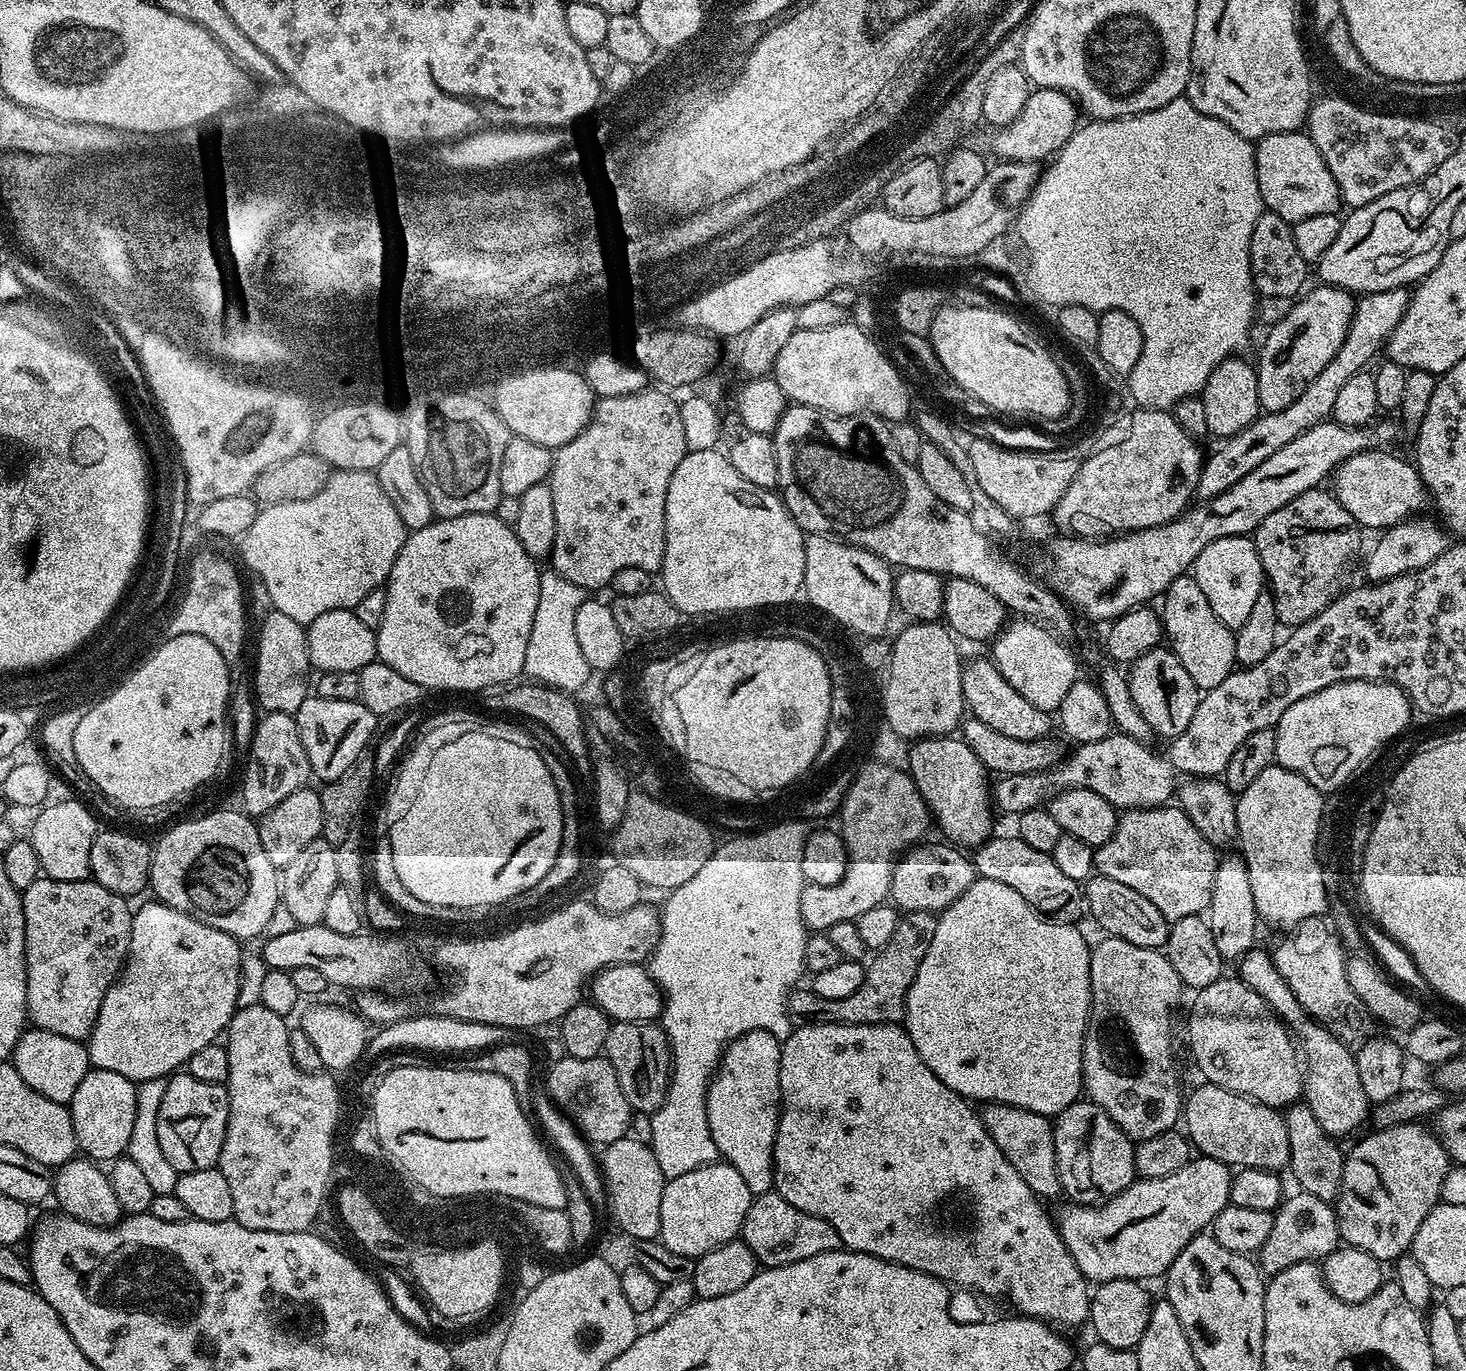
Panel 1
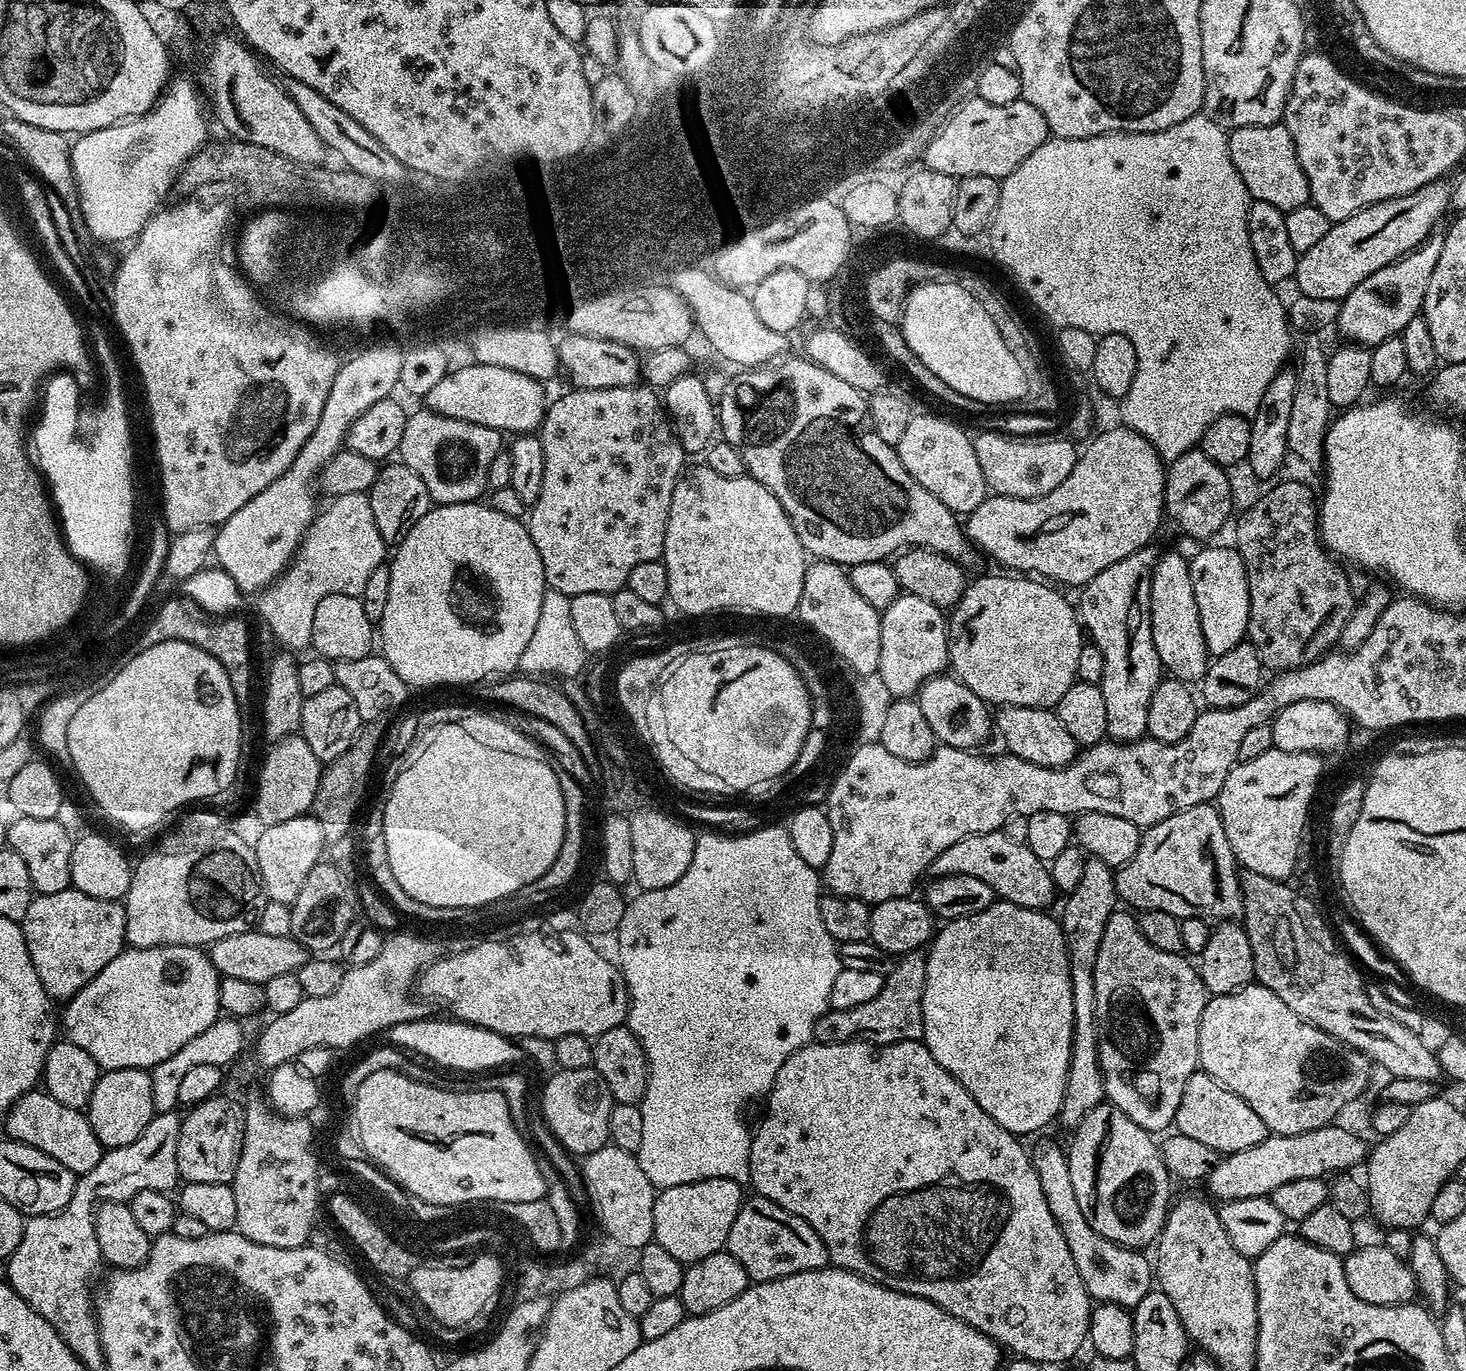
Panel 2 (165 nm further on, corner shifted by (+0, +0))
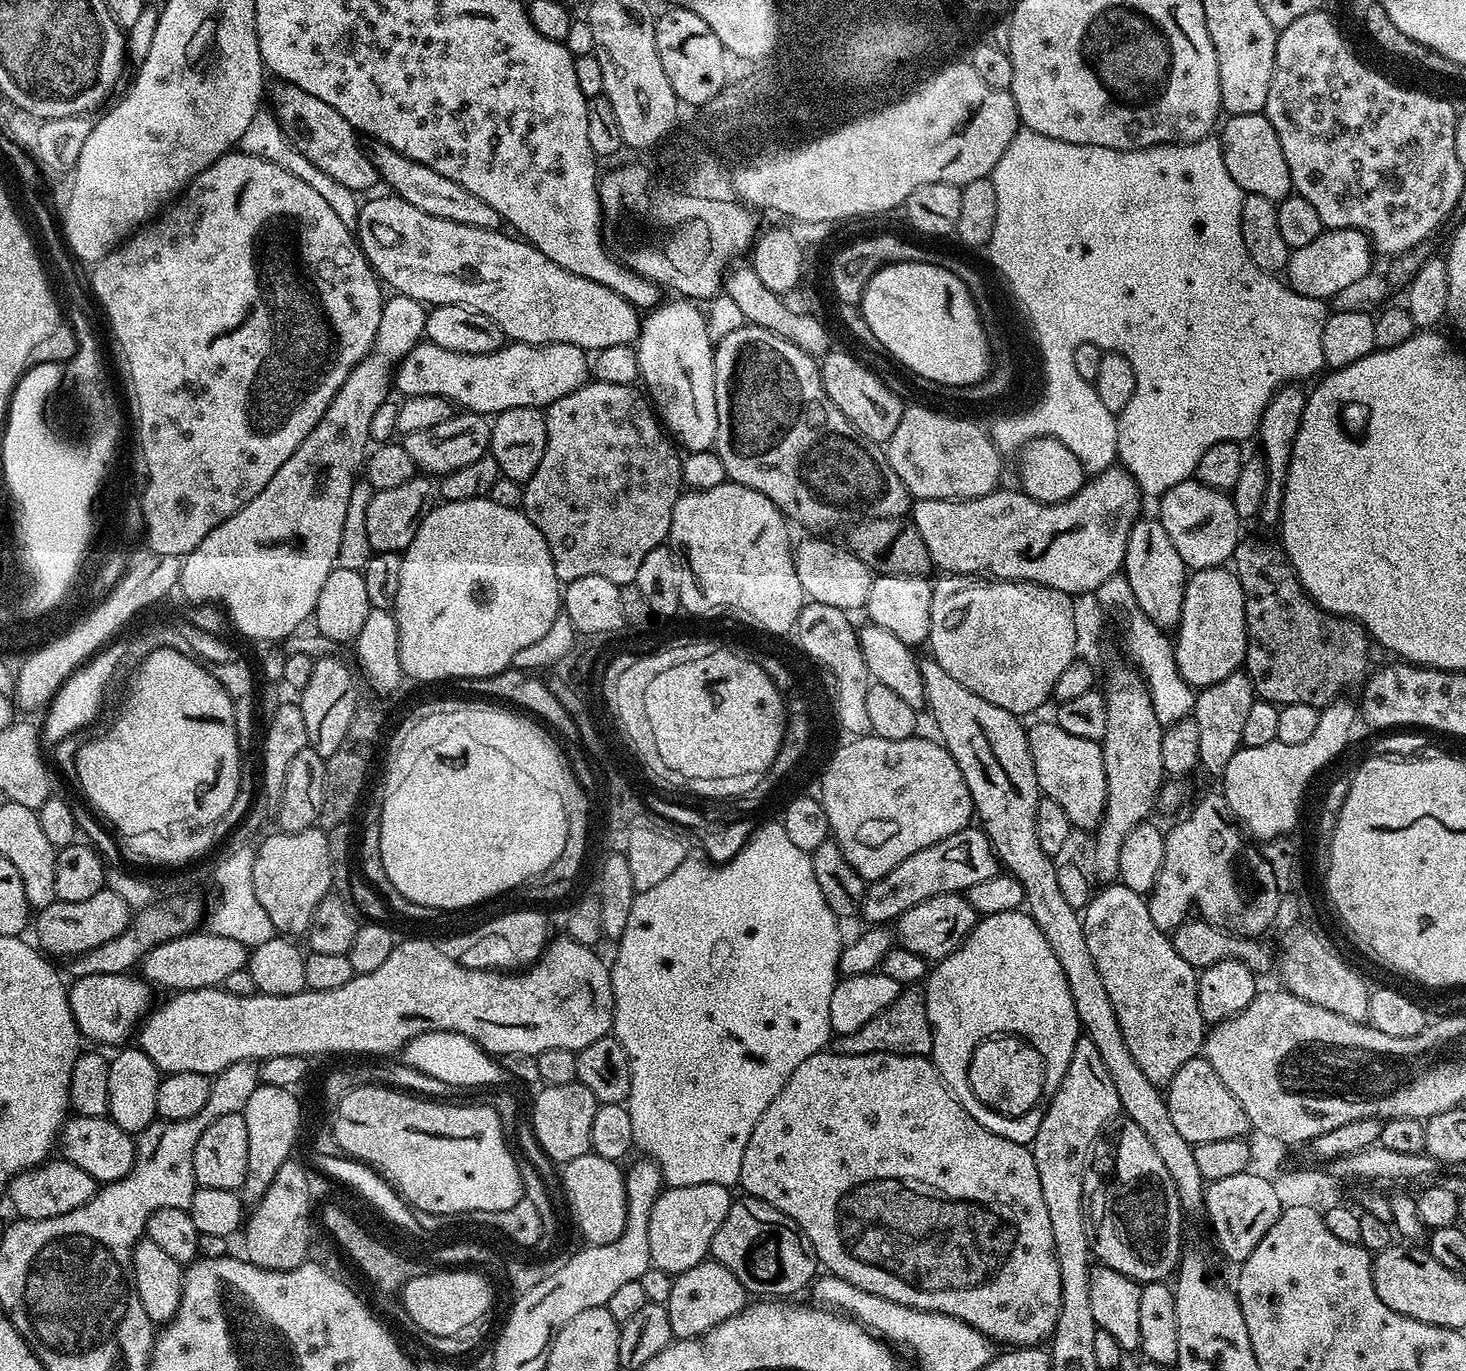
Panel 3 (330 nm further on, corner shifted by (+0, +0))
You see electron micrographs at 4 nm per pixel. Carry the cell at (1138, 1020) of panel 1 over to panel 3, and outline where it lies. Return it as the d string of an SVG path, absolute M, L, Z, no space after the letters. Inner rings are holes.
M1119 882L1101 888L1082 912L1086 947L1102 974L1134 1062L1150 1082L1164 1086L1181 1066L1197 1059L1204 1046L1206 1025L1198 1006L1198 972L1174 950L1169 933L1154 926L1148 901L1141 893Z

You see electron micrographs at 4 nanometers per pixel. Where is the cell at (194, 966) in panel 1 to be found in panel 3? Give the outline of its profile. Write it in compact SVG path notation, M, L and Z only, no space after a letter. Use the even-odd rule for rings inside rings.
M90 974L77 976L71 981L68 990L70 1010L85 1041L93 1040L93 1045L125 1043L128 1035L141 1023L153 1007L153 989L147 980L136 974Z

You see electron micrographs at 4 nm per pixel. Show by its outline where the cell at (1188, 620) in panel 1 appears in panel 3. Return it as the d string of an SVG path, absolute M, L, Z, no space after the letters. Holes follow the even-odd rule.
M1137 518L1130 530L1122 575L1130 582L1130 590L1134 590L1134 598L1138 598L1142 614L1150 618L1153 626L1161 630L1174 630L1179 626L1182 614L1186 567L1159 520L1144 519Z

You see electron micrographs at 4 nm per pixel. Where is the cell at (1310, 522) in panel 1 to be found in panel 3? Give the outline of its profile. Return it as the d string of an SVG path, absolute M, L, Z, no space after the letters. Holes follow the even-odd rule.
M1244 538L1232 555L1231 563L1240 580L1246 606L1248 645L1242 668L1252 681L1253 690L1259 699L1268 700L1277 706L1305 704L1319 710L1337 699L1347 684L1359 685L1365 679L1369 671L1370 637L1357 620L1346 620L1342 616L1331 616L1322 611L1304 592L1283 547L1273 544L1259 544L1256 540Z

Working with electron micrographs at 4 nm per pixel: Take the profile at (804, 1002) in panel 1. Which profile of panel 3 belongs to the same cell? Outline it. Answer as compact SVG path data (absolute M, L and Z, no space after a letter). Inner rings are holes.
M901 987L898 998L882 1010L882 1014L874 1014L862 1030L854 1030L854 1034L836 1036L830 1044L831 1051L843 1056L858 1054L898 1054L899 1056L927 1056L932 1054L932 1027L926 1010L924 993L919 987Z

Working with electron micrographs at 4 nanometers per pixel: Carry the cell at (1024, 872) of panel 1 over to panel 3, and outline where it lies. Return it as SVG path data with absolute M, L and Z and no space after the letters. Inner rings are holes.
M969 826L958 834L950 834L950 838L942 838L942 842L934 842L934 846L926 846L926 850L918 850L918 854L910 854L910 858L894 866L890 874L871 881L864 889L858 916L865 920L865 925L884 926L899 920L910 906L926 902L926 898L951 892L964 894L978 883L997 875L996 852L988 841L988 835L979 826Z

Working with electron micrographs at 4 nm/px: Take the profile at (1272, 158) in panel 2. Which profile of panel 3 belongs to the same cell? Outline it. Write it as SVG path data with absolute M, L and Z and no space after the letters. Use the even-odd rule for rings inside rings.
M1264 113L1228 116L1223 124L1219 129L1218 139L1222 146L1226 170L1230 174L1230 178L1234 178L1234 182L1238 182L1240 189L1246 194L1262 194L1262 198L1270 198L1277 202L1293 195L1290 166L1286 166L1282 146L1278 143L1278 134L1274 130L1274 126L1270 126Z

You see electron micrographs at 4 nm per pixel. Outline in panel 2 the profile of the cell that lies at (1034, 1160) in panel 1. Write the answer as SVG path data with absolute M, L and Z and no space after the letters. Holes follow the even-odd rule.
M1040 1140L1036 1145L1031 1145L1030 1155L1038 1182L1042 1185L1042 1194L1046 1194L1046 1206L1050 1206L1050 1214L1054 1214L1058 1230L1062 1230L1062 1238L1066 1238L1066 1246L1070 1246L1074 1266L1078 1266L1078 1274L1082 1274L1082 1282L1089 1296L1102 1304L1117 1304L1129 1310L1136 1308L1138 1302L1153 1291L1153 1261L1149 1257L1147 1260L1143 1251L1121 1248L1110 1242L1110 1238L1102 1238L1102 1234L1098 1234L1098 1230L1086 1222L1086 1214L1082 1214L1078 1198L1074 1195L1074 1185L1070 1183L1068 1154L1063 1147L1059 1148L1052 1140Z

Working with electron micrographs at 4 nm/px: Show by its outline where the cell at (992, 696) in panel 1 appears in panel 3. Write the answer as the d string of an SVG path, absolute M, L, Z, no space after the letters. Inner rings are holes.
M1051 719L1029 727L1027 734L1030 758L1034 762L1034 774L1038 778L1041 793L1066 810L1066 818L1070 818L1073 829L1099 828L1108 797L1106 766L1102 766L1099 743L1090 738L1074 738L1074 734L1066 734L1066 730L1062 730L1062 726Z

